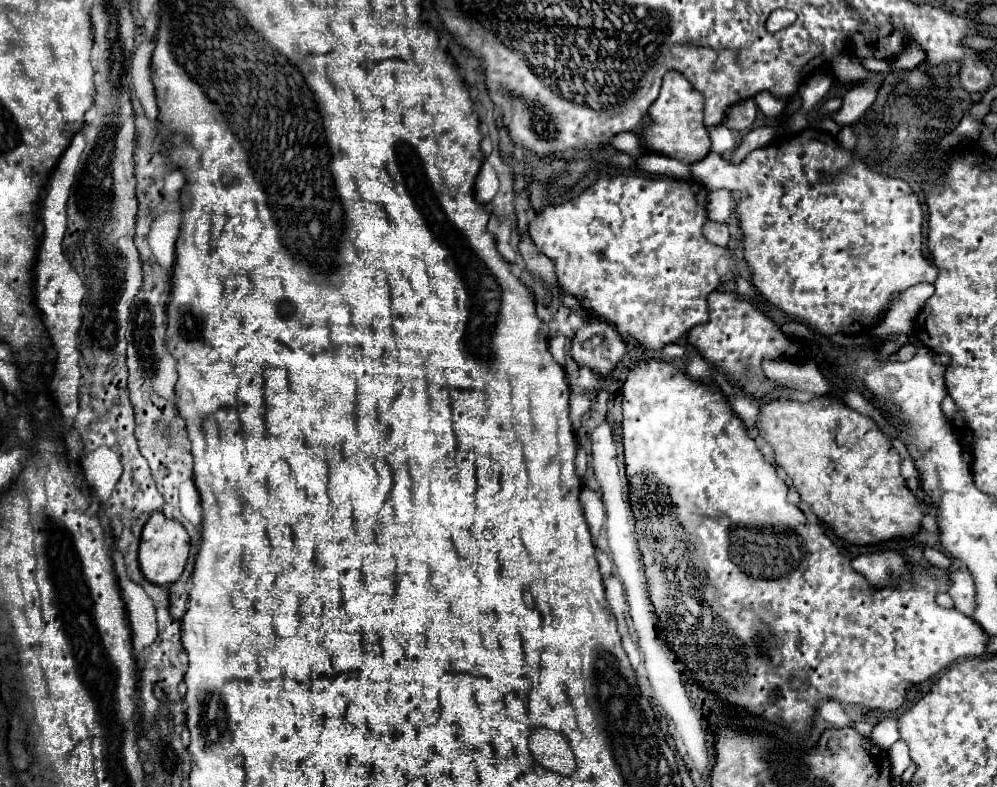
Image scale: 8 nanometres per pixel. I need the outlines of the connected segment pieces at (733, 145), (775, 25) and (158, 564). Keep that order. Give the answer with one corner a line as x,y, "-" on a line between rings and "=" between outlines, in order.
718,126
718,128
708,128
710,138
712,138
712,152
718,154
730,154
738,148
738,140
732,134
730,128
726,126
=
777,9
773,11
766,21
766,29
769,32
777,32
782,30
795,22
797,15
784,9
=
154,512
154,516
150,516
150,520
142,530
140,548
138,548
138,564
144,578
156,586
168,588
184,572
188,552
190,552
190,536
184,530
184,526
176,520
168,520
162,512

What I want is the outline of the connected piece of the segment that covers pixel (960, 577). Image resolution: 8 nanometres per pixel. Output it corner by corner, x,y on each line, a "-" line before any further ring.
966,568
948,570
948,580
950,580
948,594
952,596
956,610
970,616
974,610
974,594
976,594
974,592
974,580
972,580
970,572

